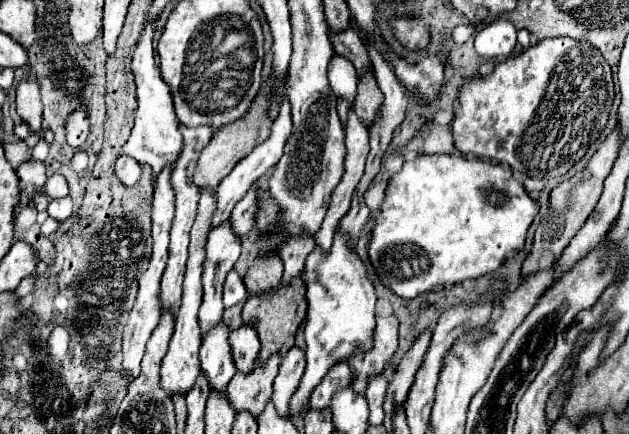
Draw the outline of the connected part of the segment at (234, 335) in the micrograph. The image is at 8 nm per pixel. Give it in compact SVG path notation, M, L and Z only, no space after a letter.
M241 326L229 334L229 344L231 344L231 354L237 370L249 374L255 368L255 360L259 352L257 332L253 332L253 328Z

